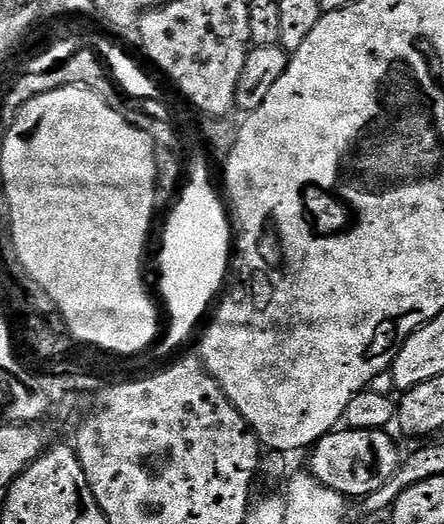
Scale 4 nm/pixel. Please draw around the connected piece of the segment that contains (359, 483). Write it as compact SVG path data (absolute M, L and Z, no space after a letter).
M339 427L320 438L309 450L308 471L320 483L324 483L324 487L332 487L332 491L340 495L348 499L364 499L372 495L372 491L380 491L380 487L384 487L384 483L396 475L402 463L403 454L398 453L398 445L390 435L385 429L360 431Z

